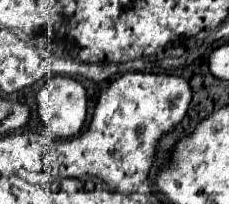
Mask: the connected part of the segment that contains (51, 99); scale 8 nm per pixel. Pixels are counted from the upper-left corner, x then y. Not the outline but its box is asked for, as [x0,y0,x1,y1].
[38,76,86,138]

